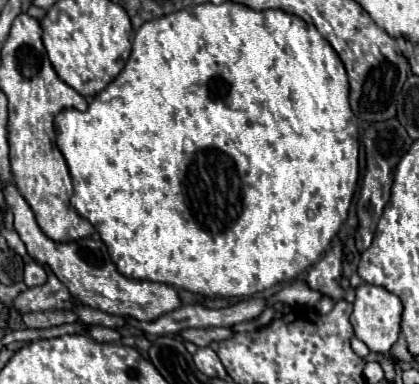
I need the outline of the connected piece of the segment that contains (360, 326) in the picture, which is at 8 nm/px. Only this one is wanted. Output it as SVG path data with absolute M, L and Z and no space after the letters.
M362 283L356 289L356 301L354 301L354 311L350 317L350 323L354 327L356 337L366 343L370 351L376 353L390 353L392 345L398 341L400 335L400 319L402 319L402 303L394 293L388 293L384 287L368 285Z

